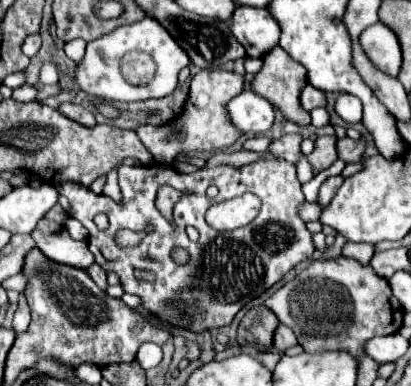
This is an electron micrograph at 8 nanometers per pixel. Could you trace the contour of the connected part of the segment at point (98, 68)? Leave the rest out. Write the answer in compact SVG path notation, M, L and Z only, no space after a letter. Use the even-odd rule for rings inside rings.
M145 16L141 22L121 26L117 30L113 30L109 36L89 42L85 58L77 64L75 80L81 86L81 90L85 90L95 100L107 100L107 102L149 100L149 98L163 98L163 96L171 94L177 86L179 70L185 68L187 64L189 64L189 56L181 50L181 46L173 40L173 36L153 16ZM131 50L141 50L141 52L151 54L151 58L157 64L155 78L151 82L147 82L145 86L133 86L133 84L125 82L121 76L119 62Z

